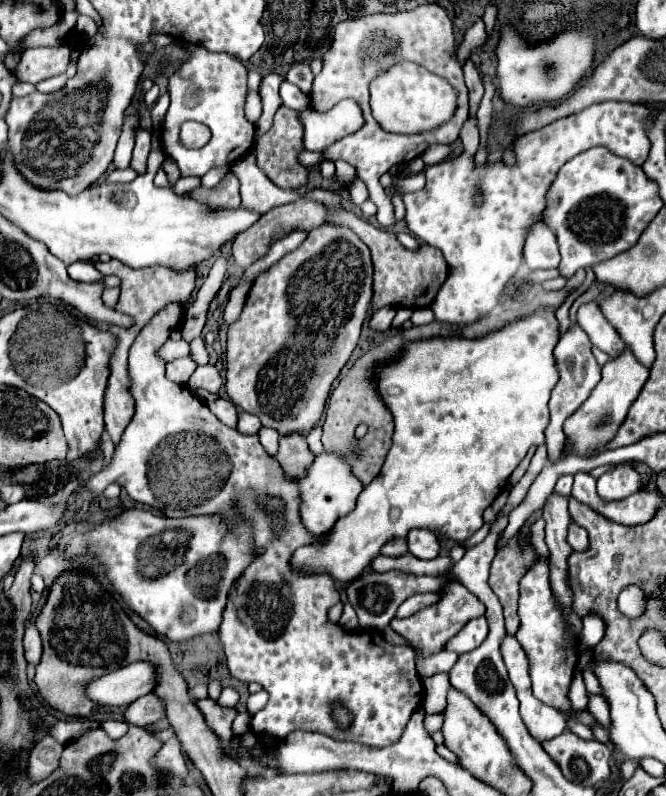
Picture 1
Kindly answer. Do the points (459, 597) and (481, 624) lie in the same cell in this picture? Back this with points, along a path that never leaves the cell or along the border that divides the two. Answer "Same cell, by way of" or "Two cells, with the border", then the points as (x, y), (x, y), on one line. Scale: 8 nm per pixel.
Two cells, with the border (444, 650), (445, 645), (454, 636), (457, 636), (458, 632), (461, 632), (461, 629), (470, 620), (485, 616)

